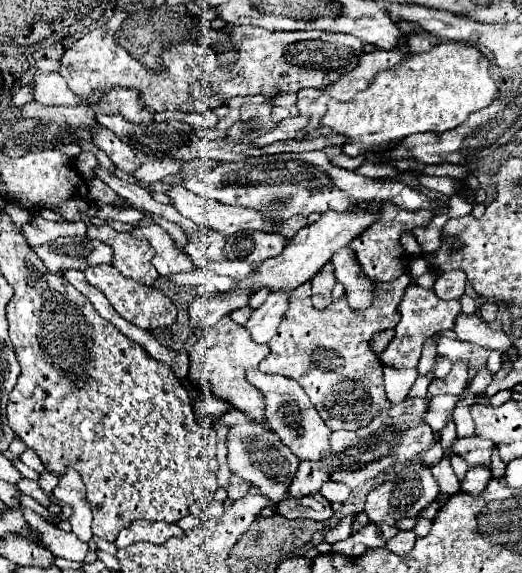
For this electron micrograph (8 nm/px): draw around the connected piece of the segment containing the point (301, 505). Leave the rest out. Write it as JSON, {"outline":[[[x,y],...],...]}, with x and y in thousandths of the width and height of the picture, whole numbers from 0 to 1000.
{"outline":[[[603,860],[584,864],[573,871],[550,867],[538,878],[531,878],[531,895],[546,906],[600,906],[600,909],[626,909],[638,899],[638,888],[630,874]]]}

